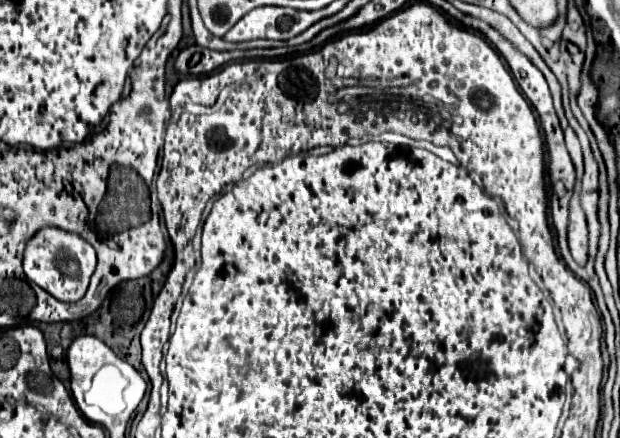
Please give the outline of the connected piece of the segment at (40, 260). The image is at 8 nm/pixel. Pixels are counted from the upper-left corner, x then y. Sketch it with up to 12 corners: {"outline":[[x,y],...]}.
{"outline":[[42,227],[26,243],[26,277],[60,301],[82,299],[96,251]]}

